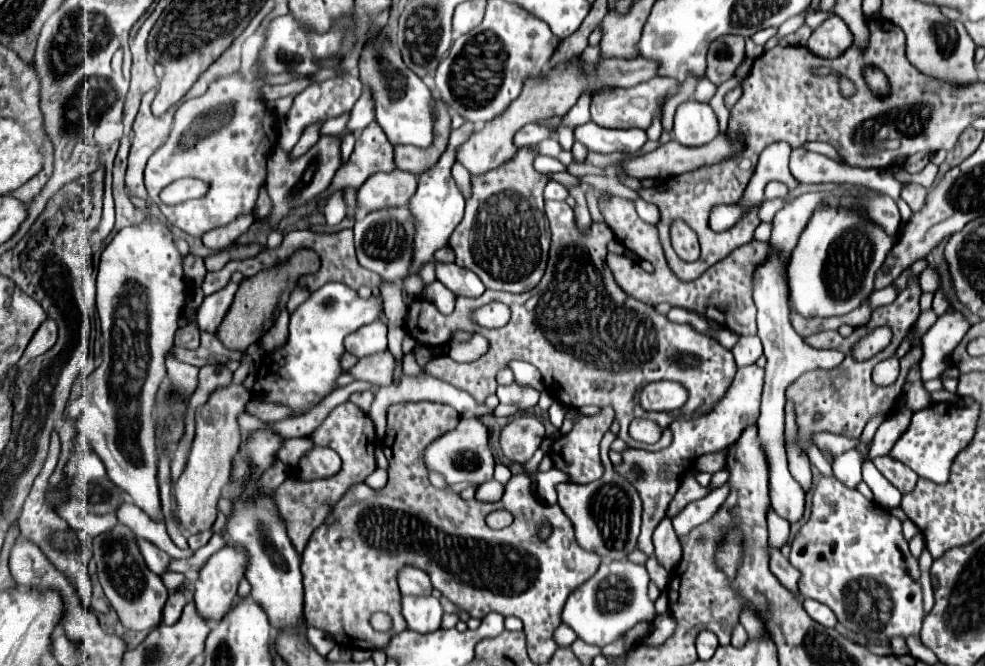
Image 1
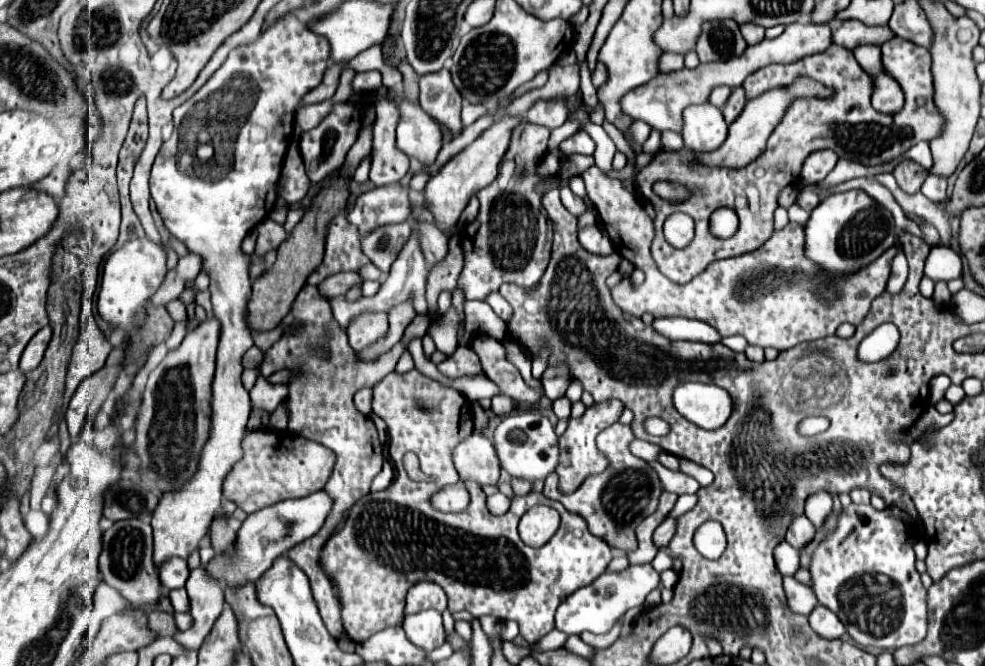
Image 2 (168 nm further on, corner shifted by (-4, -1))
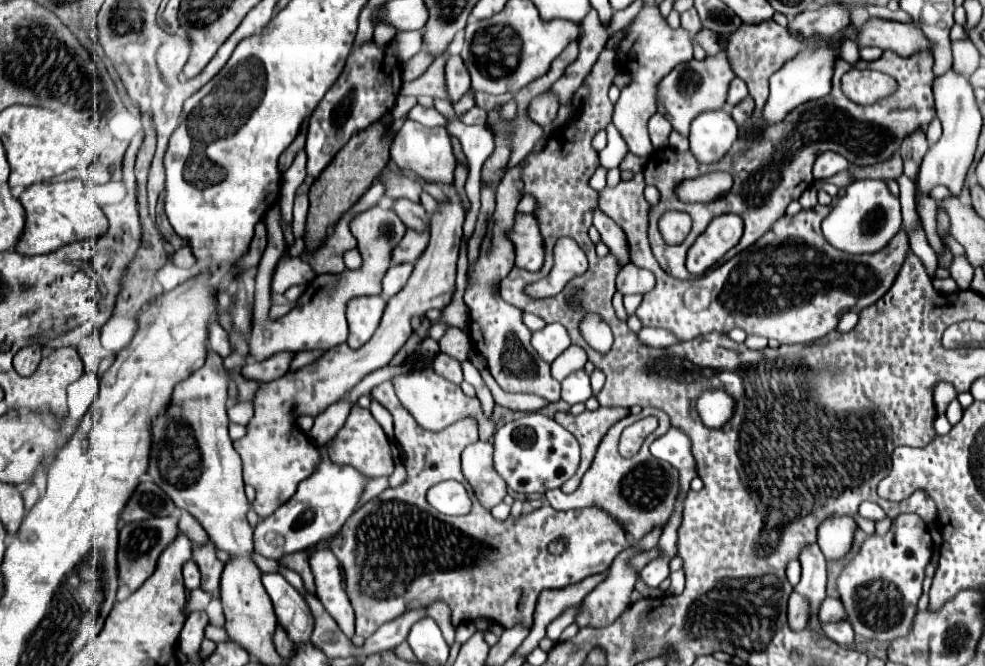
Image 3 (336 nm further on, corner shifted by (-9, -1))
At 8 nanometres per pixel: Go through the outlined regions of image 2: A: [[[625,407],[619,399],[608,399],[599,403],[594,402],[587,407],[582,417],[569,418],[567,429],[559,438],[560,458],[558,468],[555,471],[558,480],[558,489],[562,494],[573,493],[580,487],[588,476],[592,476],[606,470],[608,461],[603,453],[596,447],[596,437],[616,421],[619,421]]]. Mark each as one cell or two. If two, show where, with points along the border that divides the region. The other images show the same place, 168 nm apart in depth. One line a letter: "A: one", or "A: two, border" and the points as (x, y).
A: one

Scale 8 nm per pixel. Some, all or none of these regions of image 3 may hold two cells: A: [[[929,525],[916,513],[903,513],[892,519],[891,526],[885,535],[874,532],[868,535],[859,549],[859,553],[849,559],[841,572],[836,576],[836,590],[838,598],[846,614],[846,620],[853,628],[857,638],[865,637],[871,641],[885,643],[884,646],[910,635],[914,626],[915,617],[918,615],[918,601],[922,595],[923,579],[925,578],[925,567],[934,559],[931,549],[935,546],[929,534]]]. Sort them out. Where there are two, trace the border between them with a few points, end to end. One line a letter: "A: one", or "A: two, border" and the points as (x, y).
A: one

